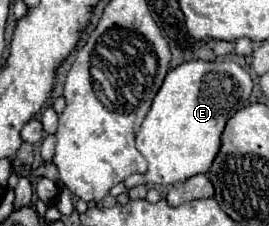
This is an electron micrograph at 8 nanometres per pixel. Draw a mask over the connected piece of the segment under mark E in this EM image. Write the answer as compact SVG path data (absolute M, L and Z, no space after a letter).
M192 60L170 70L136 134L136 148L148 162L146 182L168 186L208 172L226 120L250 104L252 86L252 76L234 60Z

